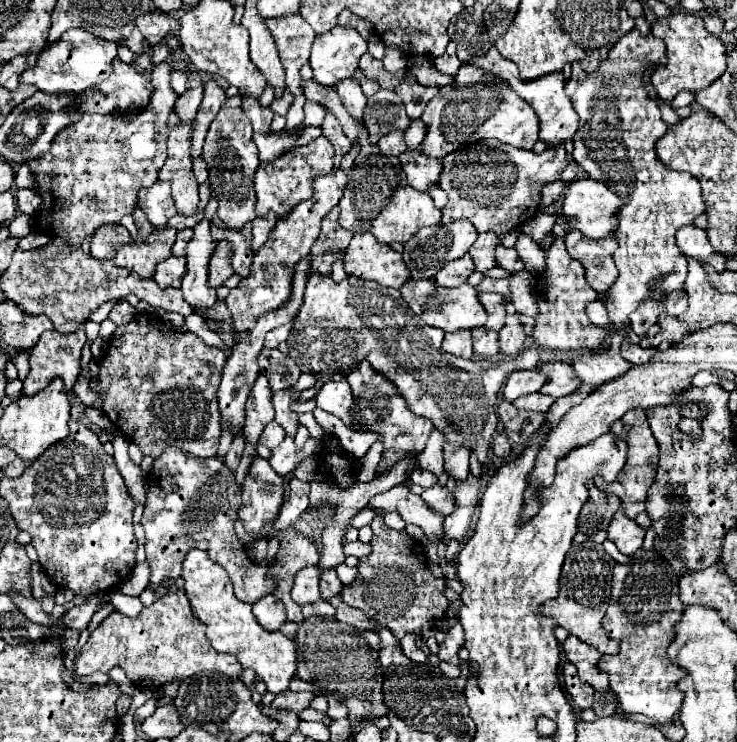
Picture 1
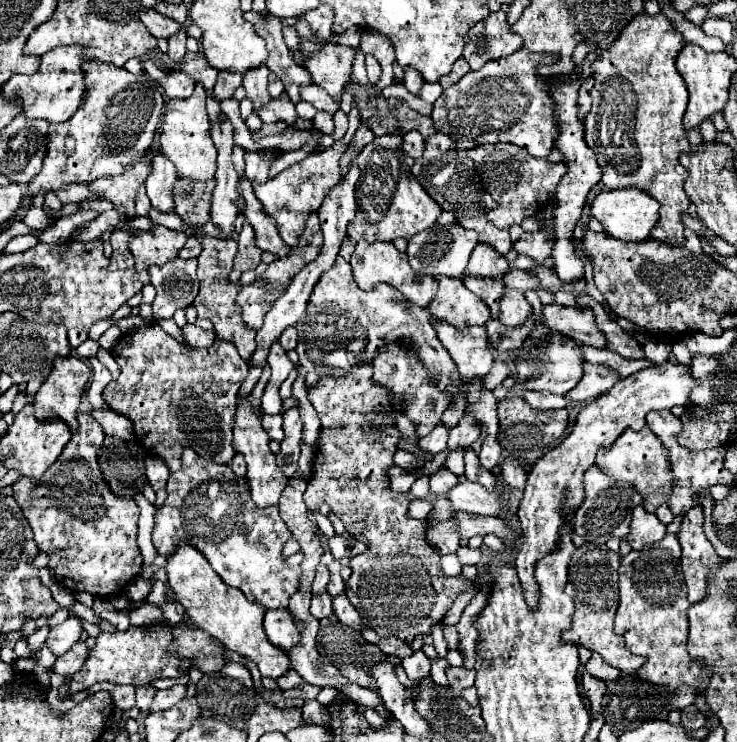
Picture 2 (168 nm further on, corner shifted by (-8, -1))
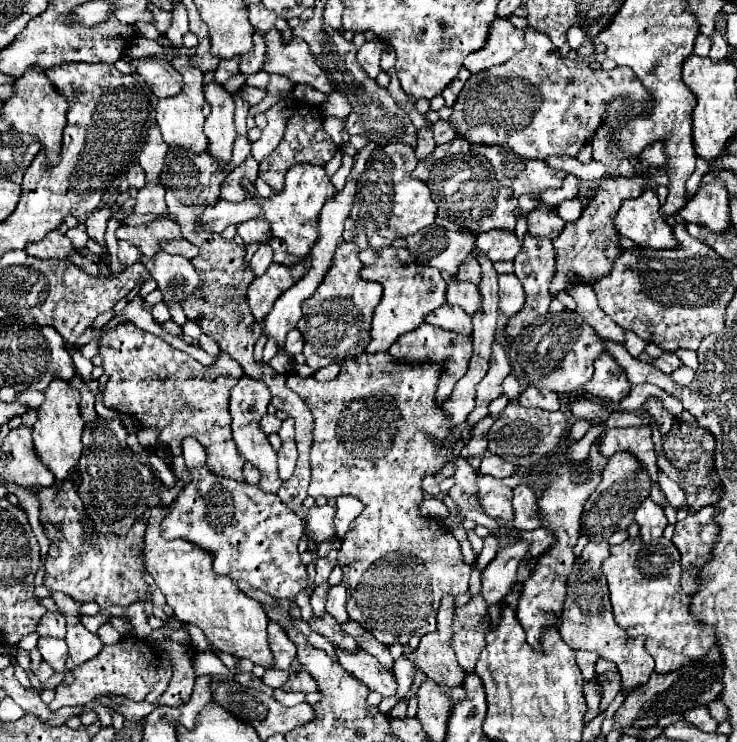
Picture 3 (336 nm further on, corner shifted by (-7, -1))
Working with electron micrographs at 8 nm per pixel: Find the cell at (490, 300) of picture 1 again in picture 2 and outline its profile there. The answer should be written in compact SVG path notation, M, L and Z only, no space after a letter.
M466 278L464 280L466 288L470 288L470 292L474 292L478 298L482 298L488 308L492 310L491 317L498 318L500 312L500 300L502 300L502 292L504 292L504 284L502 280L480 280L480 278Z

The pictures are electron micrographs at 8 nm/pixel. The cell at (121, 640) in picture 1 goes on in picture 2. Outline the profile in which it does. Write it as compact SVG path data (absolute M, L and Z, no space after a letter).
M188 616L178 624L158 624L158 626L130 626L124 632L100 634L96 638L96 646L90 650L80 672L72 676L70 692L86 690L96 682L112 682L112 684L150 684L158 678L174 678L180 674L182 660L192 660L190 668L198 668L200 672L216 672L224 668L228 660L224 658L224 646L220 646L212 636L206 636Z

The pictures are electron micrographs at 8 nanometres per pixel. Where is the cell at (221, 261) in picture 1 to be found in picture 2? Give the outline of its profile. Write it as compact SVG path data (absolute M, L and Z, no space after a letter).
M244 224L242 232L238 234L238 252L232 268L238 272L246 272L254 270L258 264L260 264L260 250L254 244L254 230L250 228L250 224Z

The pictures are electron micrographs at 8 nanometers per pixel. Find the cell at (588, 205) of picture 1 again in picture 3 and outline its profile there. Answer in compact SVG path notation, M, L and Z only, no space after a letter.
M647 188L635 200L625 200L615 216L619 234L631 238L643 248L653 248L653 250L677 248L673 228L659 214L659 208L661 208L659 198L651 188Z

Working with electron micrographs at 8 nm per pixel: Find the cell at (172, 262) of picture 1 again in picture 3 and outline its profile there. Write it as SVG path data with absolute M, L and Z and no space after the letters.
M157 252L157 256L141 256L139 262L145 264L153 280L157 280L159 290L163 292L163 302L167 306L171 302L181 302L185 296L197 290L199 274L183 256Z

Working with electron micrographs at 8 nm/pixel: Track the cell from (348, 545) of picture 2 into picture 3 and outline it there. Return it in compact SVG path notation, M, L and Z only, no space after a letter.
M339 496L337 498L335 528L337 528L339 538L343 538L345 532L349 530L349 520L355 520L361 512L363 512L363 504L355 496Z

